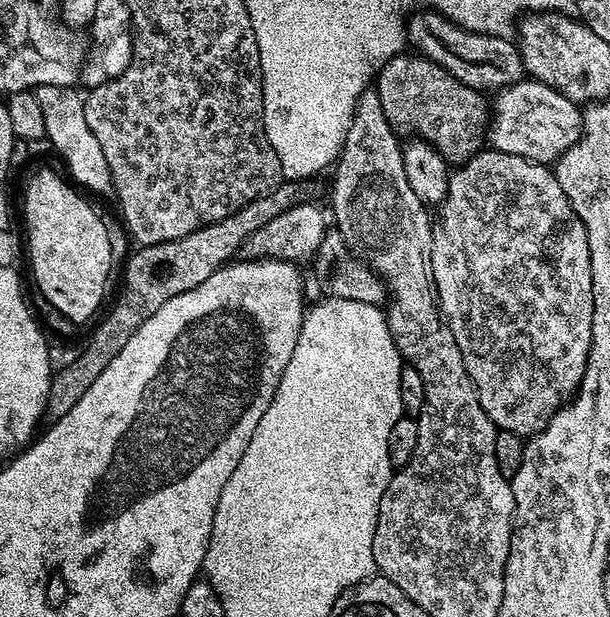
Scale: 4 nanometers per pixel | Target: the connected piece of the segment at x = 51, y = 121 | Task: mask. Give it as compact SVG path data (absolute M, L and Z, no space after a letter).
M37 86L34 88L35 98L41 103L41 111L45 114L46 140L51 141L52 147L63 156L63 161L67 164L68 171L71 172L70 180L76 186L82 187L88 194L110 194L113 186L109 163L105 163L101 143L97 143L93 131L89 131L89 123L85 123L84 98L78 97L74 93L75 91L74 88L65 86Z

